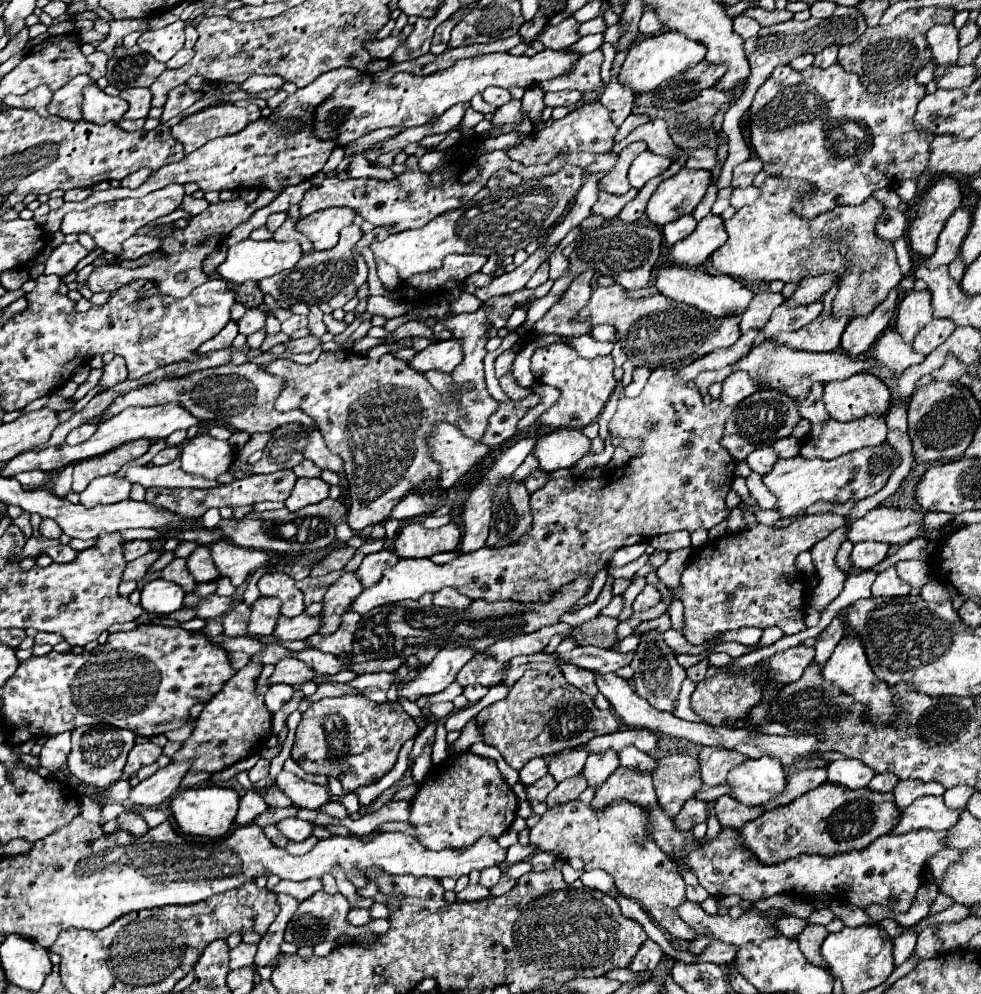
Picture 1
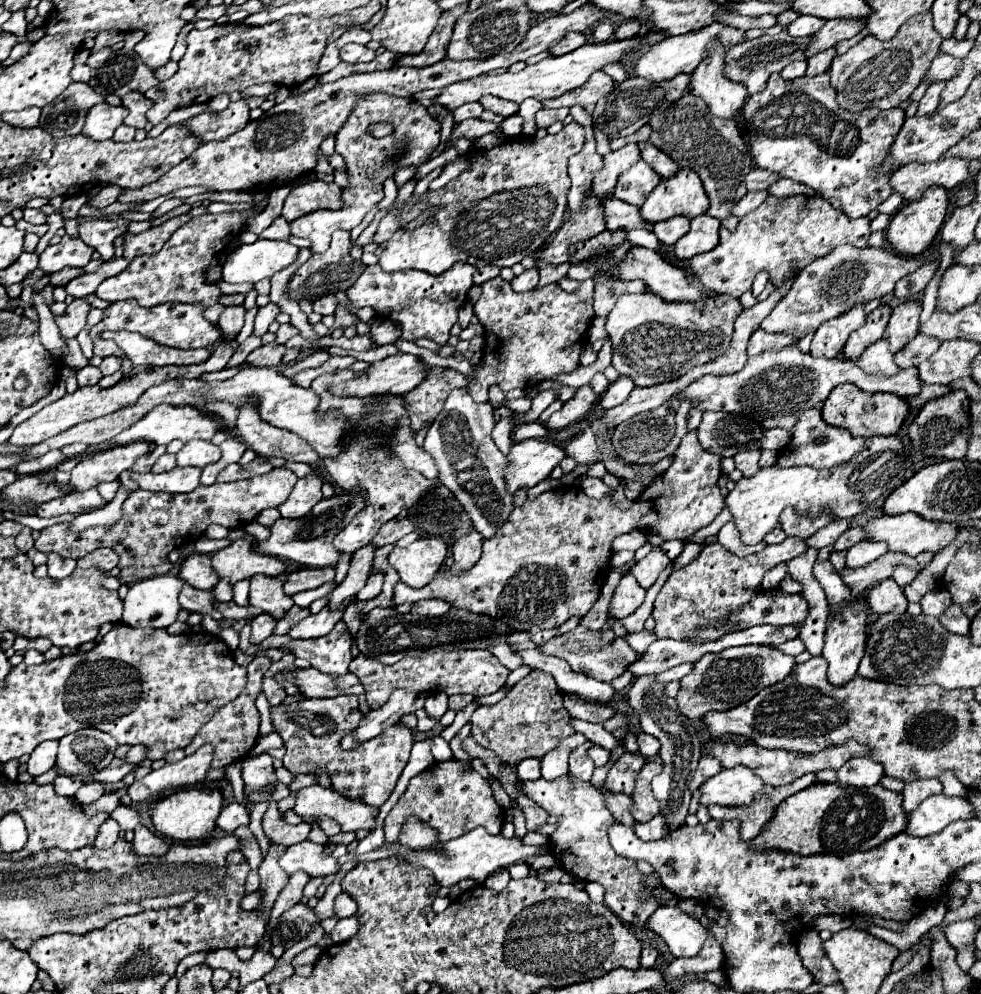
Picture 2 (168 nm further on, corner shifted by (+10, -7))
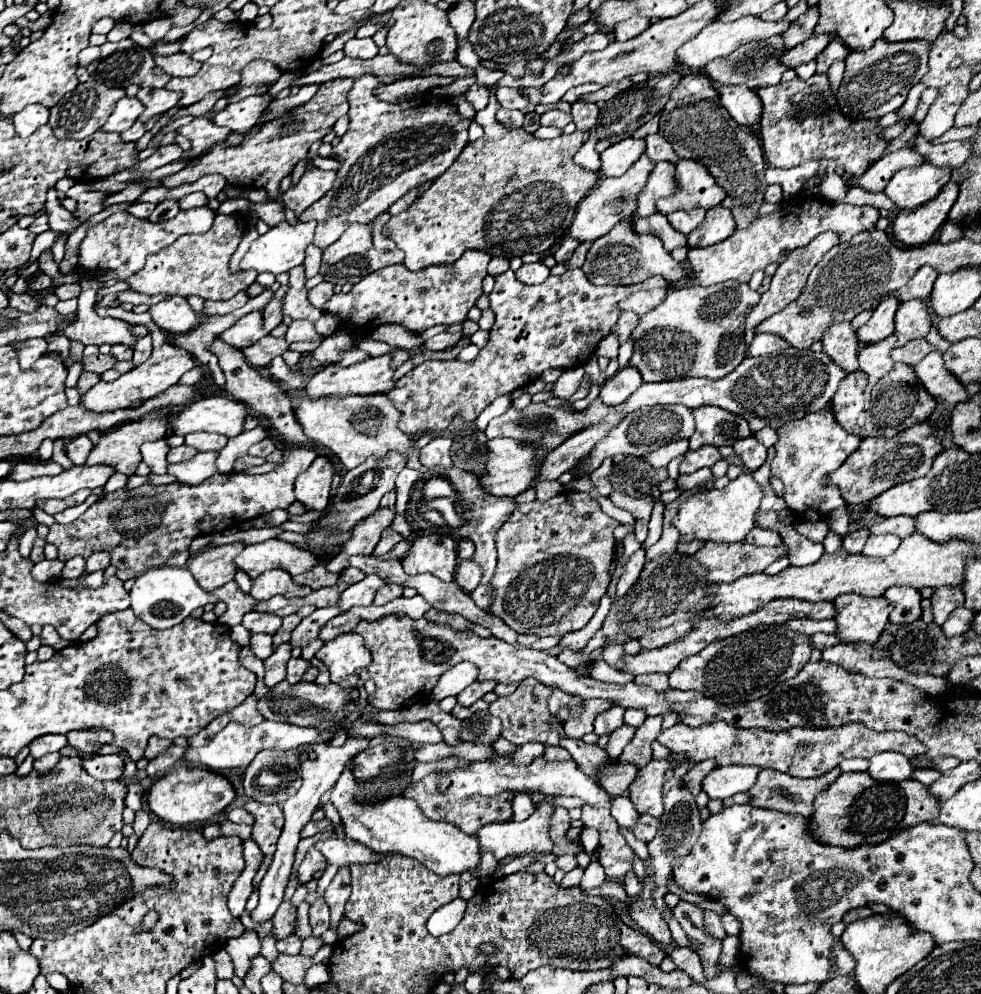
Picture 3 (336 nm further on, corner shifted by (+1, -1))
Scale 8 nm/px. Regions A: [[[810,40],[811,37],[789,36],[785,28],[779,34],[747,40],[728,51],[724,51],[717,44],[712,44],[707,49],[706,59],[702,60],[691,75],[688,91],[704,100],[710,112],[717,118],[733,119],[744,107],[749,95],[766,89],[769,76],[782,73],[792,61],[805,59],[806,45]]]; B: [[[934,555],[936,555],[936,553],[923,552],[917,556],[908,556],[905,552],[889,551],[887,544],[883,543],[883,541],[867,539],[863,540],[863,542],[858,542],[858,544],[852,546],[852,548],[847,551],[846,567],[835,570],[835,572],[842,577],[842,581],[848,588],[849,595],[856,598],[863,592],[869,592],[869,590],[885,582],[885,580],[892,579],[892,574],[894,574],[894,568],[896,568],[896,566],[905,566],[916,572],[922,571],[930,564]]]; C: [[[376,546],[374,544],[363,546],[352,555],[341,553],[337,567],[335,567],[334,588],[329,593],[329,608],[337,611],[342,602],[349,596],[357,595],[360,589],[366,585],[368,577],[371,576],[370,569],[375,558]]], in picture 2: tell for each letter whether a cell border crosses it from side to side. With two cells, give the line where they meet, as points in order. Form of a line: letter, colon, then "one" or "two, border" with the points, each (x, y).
A: two, border (725, 51), (723, 73), (729, 79), (741, 83), (748, 95)
B: two, border (888, 551), (860, 567), (846, 567)
C: two, border (351, 555), (345, 577), (336, 585)

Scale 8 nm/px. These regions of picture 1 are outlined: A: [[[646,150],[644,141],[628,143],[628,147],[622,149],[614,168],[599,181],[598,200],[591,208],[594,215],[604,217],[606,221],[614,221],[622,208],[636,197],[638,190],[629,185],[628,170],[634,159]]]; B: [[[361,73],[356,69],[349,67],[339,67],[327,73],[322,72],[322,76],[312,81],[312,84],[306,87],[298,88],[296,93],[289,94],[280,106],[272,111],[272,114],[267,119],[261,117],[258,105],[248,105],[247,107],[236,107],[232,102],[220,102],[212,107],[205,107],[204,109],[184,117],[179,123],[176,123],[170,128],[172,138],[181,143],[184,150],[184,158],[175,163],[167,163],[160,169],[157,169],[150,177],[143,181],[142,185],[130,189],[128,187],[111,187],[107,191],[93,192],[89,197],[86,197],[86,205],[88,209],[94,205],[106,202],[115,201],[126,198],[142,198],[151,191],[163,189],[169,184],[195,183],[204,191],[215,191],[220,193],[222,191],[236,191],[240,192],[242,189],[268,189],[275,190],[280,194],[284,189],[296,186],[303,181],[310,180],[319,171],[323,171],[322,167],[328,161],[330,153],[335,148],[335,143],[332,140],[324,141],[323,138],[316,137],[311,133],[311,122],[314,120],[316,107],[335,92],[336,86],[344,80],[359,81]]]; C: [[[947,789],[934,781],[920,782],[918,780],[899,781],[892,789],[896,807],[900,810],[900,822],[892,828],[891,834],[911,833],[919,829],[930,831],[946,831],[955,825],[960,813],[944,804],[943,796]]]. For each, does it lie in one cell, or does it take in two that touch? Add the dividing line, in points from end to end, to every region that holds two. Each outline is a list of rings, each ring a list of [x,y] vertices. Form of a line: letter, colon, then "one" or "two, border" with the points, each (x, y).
A: two, border (631, 188), (618, 195), (603, 190), (599, 191)
B: two, border (260, 118), (254, 120), (238, 132), (211, 138), (185, 155)
C: two, border (942, 796), (919, 796), (900, 810)

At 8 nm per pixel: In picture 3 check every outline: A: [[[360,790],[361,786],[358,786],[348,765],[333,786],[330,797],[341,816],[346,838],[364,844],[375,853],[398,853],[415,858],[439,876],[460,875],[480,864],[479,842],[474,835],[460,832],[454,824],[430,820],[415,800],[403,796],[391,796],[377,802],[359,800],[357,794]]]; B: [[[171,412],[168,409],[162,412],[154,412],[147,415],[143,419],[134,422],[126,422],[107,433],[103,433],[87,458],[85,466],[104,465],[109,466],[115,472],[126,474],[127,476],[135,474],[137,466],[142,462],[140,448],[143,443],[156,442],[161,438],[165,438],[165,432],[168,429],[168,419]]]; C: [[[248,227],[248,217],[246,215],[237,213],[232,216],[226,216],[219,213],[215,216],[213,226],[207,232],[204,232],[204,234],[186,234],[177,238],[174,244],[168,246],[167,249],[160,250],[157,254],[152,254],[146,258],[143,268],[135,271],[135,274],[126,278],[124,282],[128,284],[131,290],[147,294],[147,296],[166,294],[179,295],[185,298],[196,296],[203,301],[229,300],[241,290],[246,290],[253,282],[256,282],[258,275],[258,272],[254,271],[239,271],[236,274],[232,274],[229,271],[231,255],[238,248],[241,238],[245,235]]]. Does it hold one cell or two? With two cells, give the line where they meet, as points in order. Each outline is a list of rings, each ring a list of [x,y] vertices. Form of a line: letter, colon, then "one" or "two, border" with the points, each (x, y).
A: one
B: one
C: one

